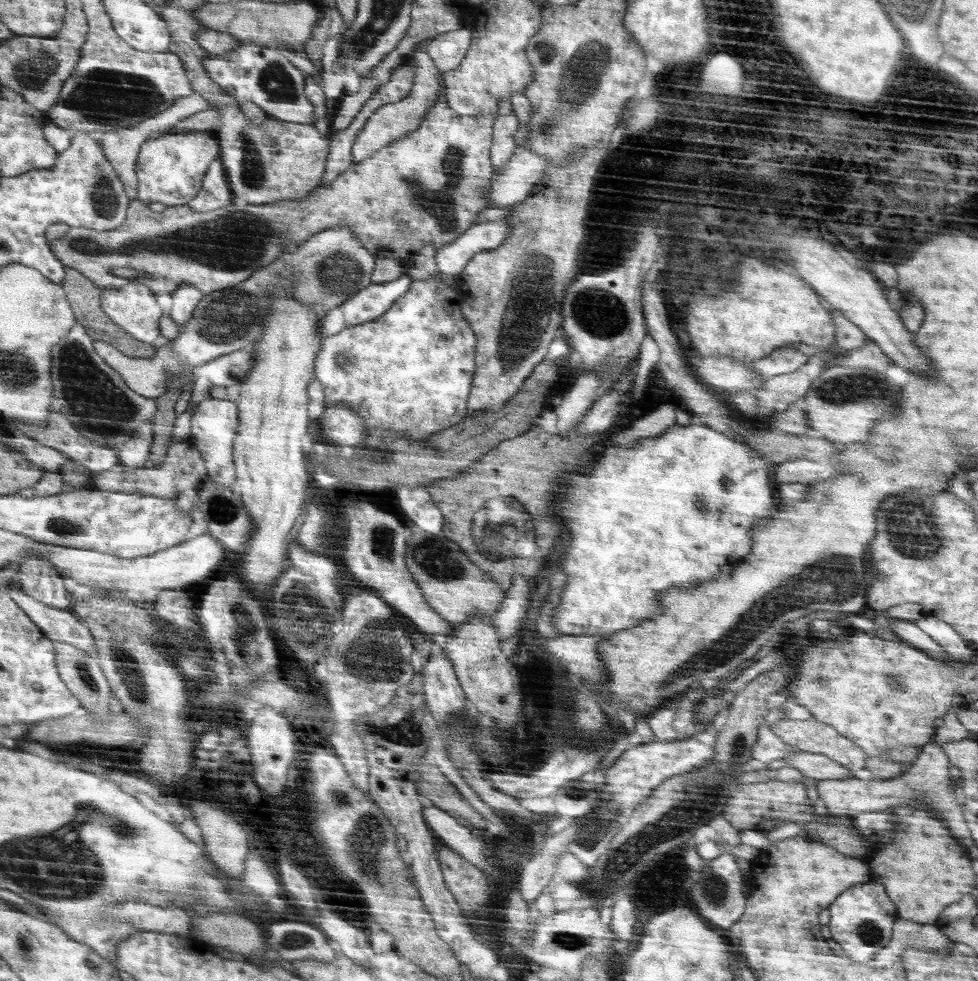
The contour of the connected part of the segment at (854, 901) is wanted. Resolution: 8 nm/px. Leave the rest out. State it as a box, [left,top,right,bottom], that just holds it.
[827,880,898,962]

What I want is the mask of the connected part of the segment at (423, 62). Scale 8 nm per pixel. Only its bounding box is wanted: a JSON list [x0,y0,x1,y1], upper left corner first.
[353,41,441,163]

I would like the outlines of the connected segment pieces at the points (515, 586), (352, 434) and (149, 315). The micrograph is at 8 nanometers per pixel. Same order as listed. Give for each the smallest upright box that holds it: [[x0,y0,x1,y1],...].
[[490,574,529,638],[318,404,370,448],[102,282,164,344]]

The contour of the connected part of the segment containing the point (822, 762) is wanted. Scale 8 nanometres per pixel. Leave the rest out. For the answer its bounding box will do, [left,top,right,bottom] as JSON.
[782,751,855,782]

